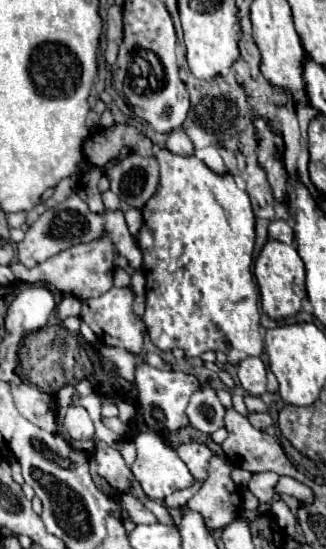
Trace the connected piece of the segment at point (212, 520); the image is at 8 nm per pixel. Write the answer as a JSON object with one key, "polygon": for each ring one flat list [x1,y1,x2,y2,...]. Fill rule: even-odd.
{"polygon":[[214,455,210,459,208,479,204,481,202,489,186,503,188,509,202,513,210,531,224,529,240,513,242,501,238,487,230,477,232,469,234,467,224,457]]}

